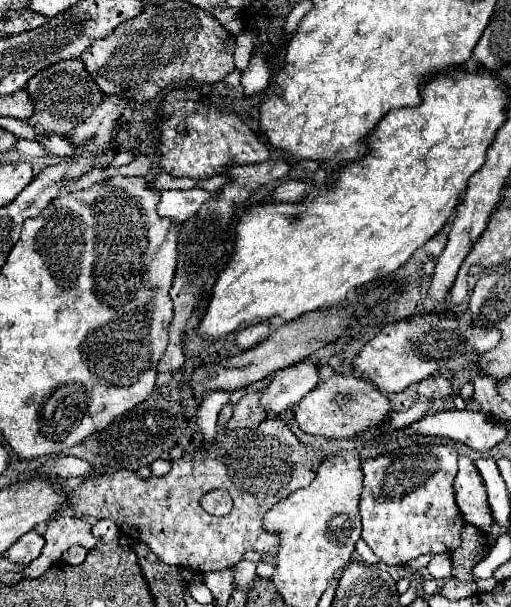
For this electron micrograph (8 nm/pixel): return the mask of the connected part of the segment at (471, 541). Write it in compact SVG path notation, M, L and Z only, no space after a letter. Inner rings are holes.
M473 525L463 527L463 543L459 549L453 551L453 577L457 577L459 581L475 579L471 573L473 565L487 555L481 539L483 531L479 531L477 527Z

